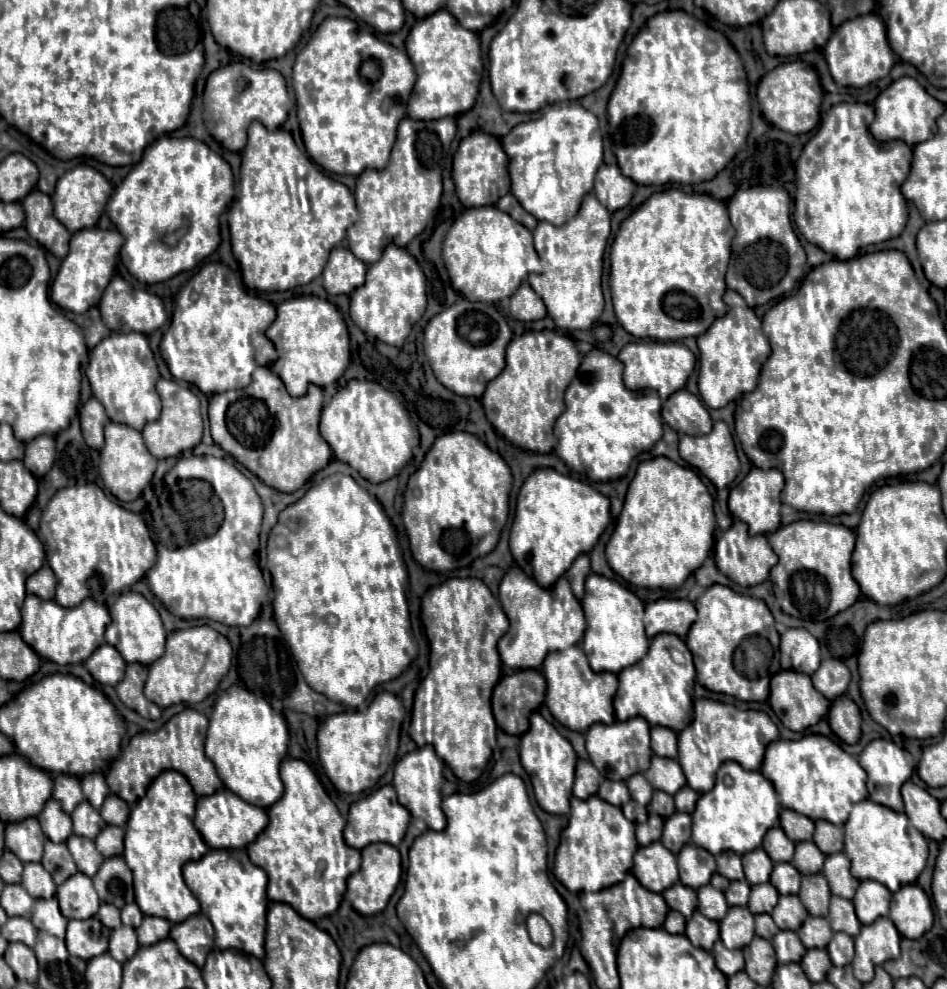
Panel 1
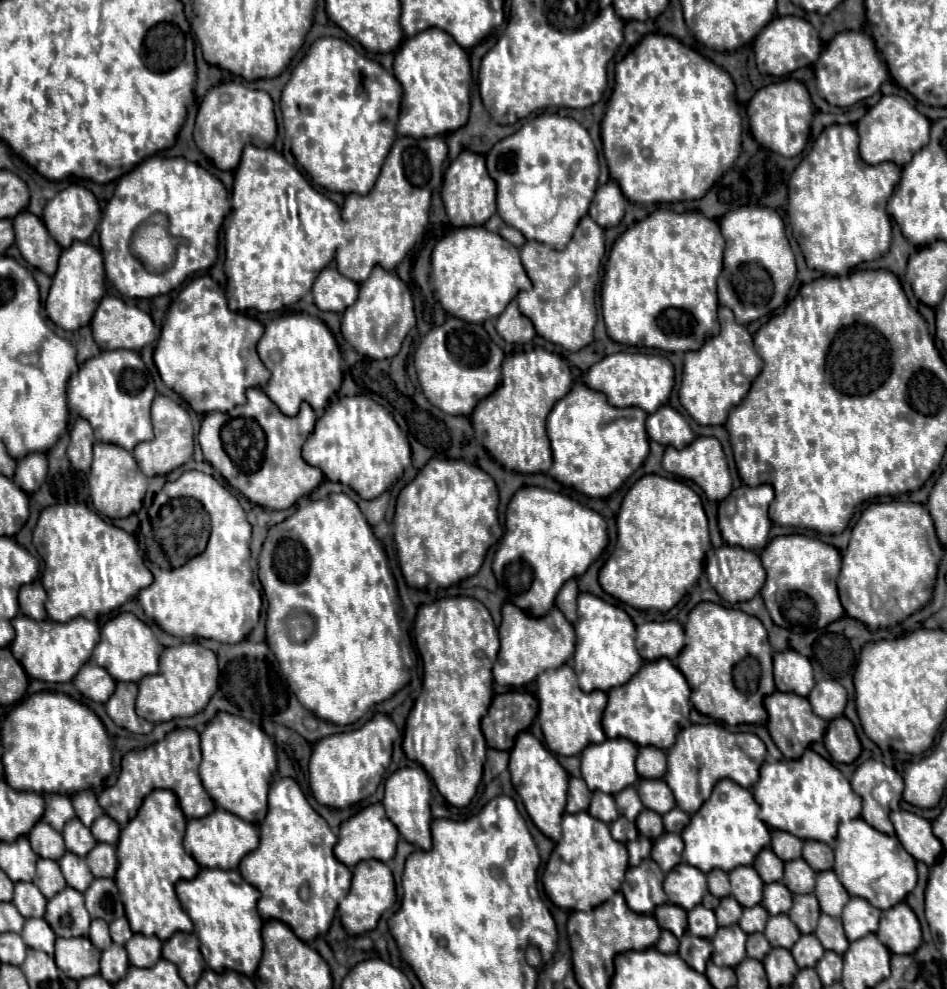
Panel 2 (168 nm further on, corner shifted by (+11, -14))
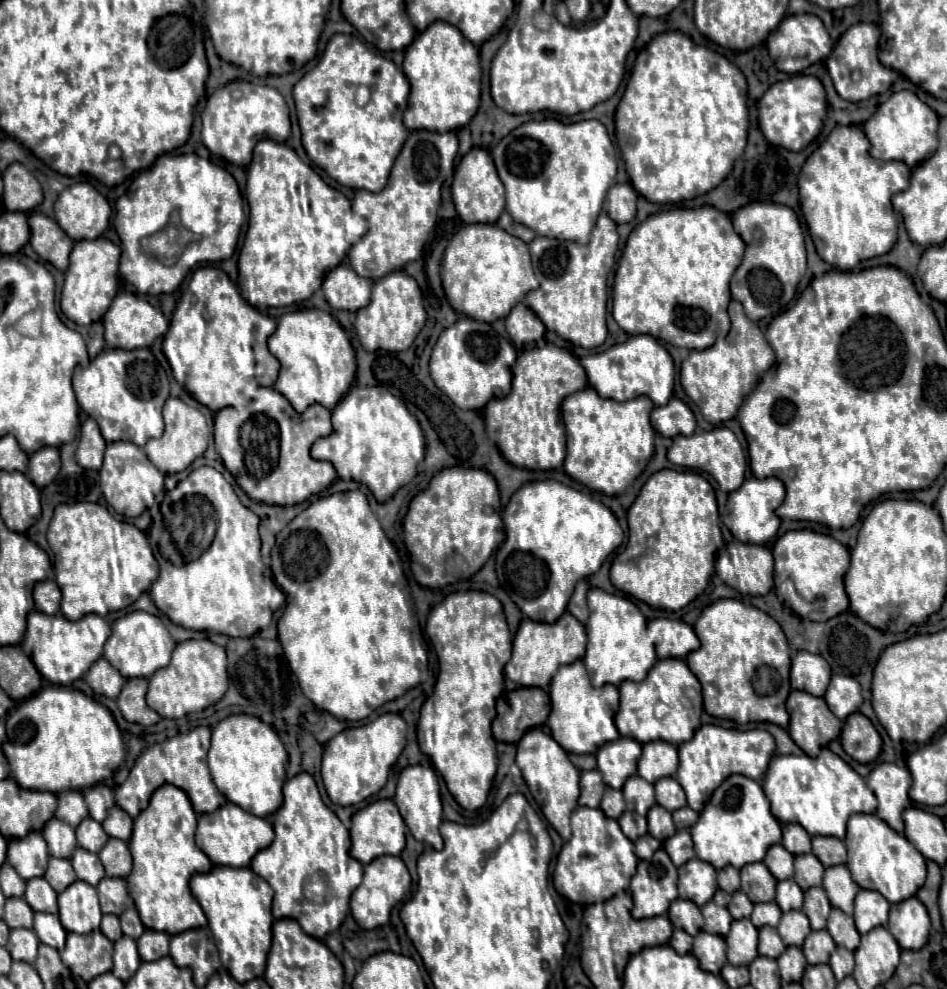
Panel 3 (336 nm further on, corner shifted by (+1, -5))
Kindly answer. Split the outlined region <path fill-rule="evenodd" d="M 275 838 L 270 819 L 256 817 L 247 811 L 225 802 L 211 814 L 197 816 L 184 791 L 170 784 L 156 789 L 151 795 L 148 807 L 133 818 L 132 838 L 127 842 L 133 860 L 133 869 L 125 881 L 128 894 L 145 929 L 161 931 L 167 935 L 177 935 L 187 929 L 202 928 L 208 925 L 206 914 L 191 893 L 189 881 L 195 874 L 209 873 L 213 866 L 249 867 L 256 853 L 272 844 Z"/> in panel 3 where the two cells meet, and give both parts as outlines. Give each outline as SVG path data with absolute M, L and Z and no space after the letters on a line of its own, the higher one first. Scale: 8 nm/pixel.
M170 784L156 789L148 807L133 818L132 838L127 842L133 869L125 881L145 929L171 936L208 925L206 914L189 885L190 878L195 874L209 873L213 868L211 859L195 843L197 819L188 796Z
M225 802L213 813L199 815L197 819L196 846L211 859L213 866L249 867L256 853L270 846L274 838L270 819L248 814L232 802Z

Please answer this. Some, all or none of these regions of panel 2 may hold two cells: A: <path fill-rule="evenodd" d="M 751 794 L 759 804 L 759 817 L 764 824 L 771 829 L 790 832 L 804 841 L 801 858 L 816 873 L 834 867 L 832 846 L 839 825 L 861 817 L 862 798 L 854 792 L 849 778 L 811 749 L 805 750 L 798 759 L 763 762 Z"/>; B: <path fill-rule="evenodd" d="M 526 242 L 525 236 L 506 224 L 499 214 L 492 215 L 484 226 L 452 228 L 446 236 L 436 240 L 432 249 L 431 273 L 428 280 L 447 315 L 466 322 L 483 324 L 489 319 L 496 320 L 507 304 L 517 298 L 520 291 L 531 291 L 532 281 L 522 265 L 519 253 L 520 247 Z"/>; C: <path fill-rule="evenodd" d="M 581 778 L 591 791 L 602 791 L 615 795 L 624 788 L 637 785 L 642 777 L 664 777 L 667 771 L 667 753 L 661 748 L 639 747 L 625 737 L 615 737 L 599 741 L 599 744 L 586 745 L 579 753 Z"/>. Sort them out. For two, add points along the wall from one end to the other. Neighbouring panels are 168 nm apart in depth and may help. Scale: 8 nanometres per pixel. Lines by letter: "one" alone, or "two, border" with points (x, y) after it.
A: two, border (803, 840), (807, 838), (817, 839), (831, 847)
B: two, border (483, 227), (497, 233), (519, 248)
C: two, border (639, 747), (634, 757), (634, 767), (641, 778)

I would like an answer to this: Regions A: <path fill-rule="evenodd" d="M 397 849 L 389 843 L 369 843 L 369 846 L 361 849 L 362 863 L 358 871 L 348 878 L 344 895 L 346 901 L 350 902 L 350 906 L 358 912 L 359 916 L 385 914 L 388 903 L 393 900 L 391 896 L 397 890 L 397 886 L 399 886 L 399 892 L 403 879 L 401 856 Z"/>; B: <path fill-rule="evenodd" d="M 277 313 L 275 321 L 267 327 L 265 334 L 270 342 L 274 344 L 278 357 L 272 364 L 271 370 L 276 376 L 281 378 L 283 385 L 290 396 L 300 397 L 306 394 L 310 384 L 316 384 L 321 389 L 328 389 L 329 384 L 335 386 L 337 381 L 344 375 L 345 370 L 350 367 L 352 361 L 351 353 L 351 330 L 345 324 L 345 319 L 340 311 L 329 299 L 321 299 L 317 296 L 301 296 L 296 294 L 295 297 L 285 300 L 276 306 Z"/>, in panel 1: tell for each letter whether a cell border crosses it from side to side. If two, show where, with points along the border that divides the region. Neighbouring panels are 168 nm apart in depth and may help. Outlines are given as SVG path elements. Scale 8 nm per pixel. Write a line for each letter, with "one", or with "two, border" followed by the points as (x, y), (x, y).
A: one
B: one

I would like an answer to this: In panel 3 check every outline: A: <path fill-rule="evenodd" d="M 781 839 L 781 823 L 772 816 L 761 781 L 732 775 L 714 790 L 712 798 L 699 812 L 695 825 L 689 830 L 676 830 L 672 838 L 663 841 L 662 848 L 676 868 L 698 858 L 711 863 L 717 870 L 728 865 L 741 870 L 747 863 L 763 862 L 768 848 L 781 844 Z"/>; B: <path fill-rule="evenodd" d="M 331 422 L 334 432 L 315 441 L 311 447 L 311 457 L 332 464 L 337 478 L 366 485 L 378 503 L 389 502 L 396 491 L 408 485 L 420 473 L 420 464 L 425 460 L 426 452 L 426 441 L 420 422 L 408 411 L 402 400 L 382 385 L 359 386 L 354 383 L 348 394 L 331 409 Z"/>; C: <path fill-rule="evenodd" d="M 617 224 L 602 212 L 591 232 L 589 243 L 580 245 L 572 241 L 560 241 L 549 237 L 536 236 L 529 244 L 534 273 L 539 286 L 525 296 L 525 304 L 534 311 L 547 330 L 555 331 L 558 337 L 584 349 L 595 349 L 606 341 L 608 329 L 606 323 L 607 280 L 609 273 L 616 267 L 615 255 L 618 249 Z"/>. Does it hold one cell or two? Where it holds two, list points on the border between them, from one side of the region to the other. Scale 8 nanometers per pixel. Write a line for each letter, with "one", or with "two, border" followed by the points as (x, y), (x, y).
A: two, border (689, 830), (693, 844), (696, 857)
B: one
C: one

